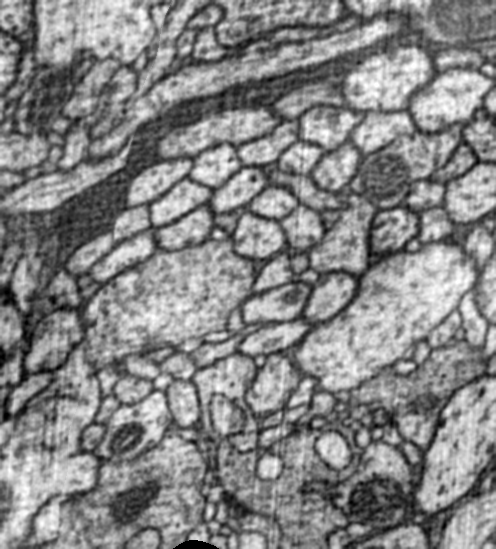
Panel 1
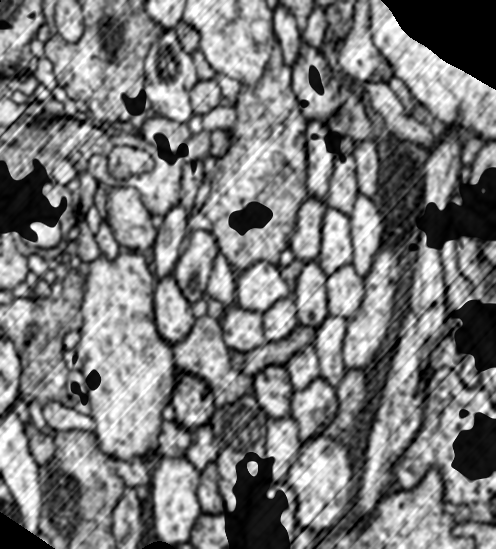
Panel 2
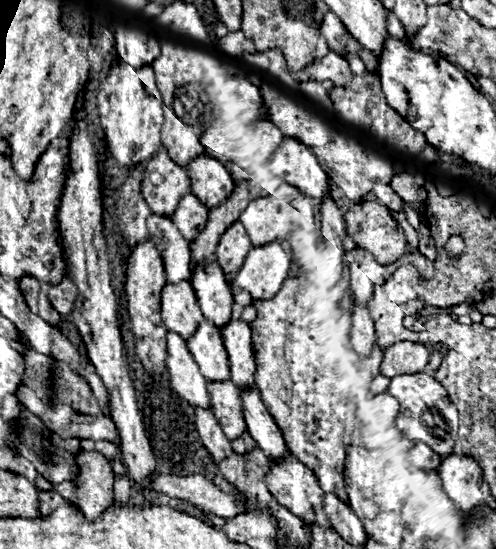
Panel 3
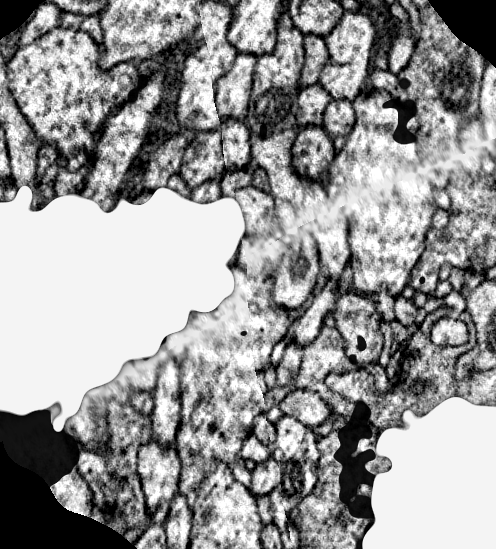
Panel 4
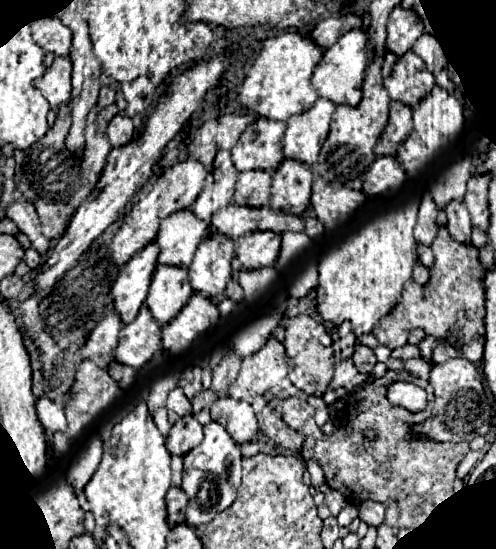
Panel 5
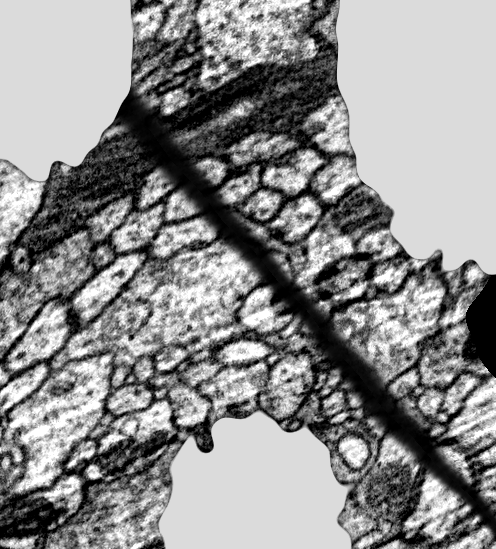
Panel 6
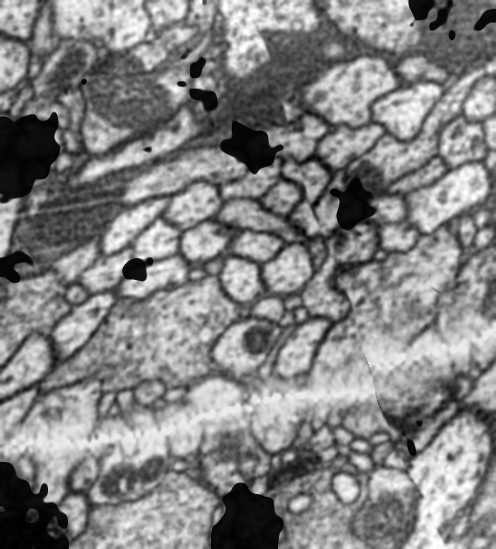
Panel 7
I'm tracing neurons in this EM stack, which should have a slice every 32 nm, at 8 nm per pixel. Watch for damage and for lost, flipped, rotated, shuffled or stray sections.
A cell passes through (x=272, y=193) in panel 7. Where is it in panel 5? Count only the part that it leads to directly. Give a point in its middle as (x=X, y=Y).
(x=253, y=187)

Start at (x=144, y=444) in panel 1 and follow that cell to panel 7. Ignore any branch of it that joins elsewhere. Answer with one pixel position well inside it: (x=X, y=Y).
(x=136, y=463)

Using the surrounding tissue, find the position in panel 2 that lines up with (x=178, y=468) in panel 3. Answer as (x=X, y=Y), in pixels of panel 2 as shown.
(x=410, y=149)

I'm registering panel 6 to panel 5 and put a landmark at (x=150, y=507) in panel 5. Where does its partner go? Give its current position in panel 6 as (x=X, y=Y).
(x=59, y=446)

